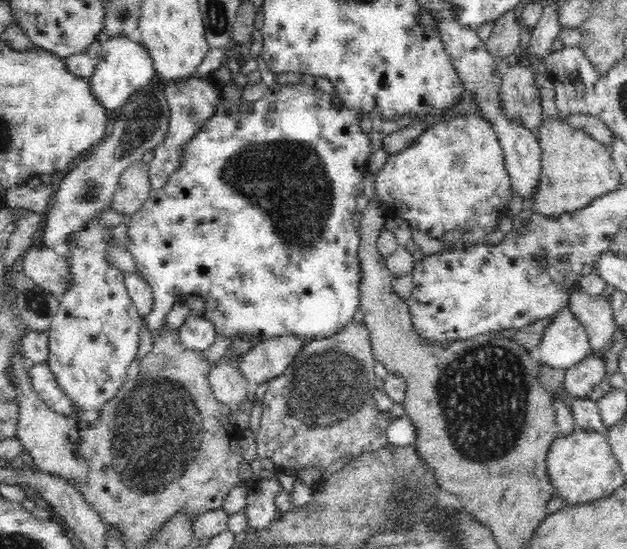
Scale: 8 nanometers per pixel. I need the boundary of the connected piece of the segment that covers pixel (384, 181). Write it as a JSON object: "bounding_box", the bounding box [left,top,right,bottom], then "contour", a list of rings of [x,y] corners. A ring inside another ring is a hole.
{"bounding_box":[375,111,512,246],"contour":[[[446,111],[441,121],[432,124],[424,134],[403,152],[390,156],[378,172],[375,196],[384,203],[387,218],[404,218],[414,230],[424,232],[430,238],[440,239],[446,232],[460,230],[466,246],[498,237],[500,216],[506,215],[512,199],[511,181],[505,166],[505,155],[499,137],[486,117],[456,115]]]}

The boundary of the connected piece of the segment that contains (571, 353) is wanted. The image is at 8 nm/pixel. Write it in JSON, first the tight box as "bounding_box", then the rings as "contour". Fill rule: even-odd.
{"bounding_box":[540,307,592,369],"contour":[[[570,307],[561,308],[556,316],[550,318],[549,325],[545,328],[540,341],[540,358],[542,363],[552,368],[568,369],[578,364],[586,355],[592,354],[588,335],[583,326],[576,320]]]}

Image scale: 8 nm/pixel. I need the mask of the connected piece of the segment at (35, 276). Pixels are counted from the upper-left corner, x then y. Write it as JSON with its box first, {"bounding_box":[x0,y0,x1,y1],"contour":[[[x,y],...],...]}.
{"bounding_box":[22,246,72,297],"contour":[[[32,246],[24,254],[22,270],[28,279],[34,281],[34,285],[51,292],[54,296],[62,297],[63,292],[72,285],[70,281],[70,265],[61,249],[46,248],[44,246]]]}

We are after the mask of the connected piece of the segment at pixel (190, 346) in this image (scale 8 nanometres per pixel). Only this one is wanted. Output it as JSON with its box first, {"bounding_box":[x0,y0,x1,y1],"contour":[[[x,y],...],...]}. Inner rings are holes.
{"bounding_box":[177,315,218,350],"contour":[[[188,315],[177,328],[179,343],[188,350],[206,350],[218,335],[212,321],[206,316]]]}

